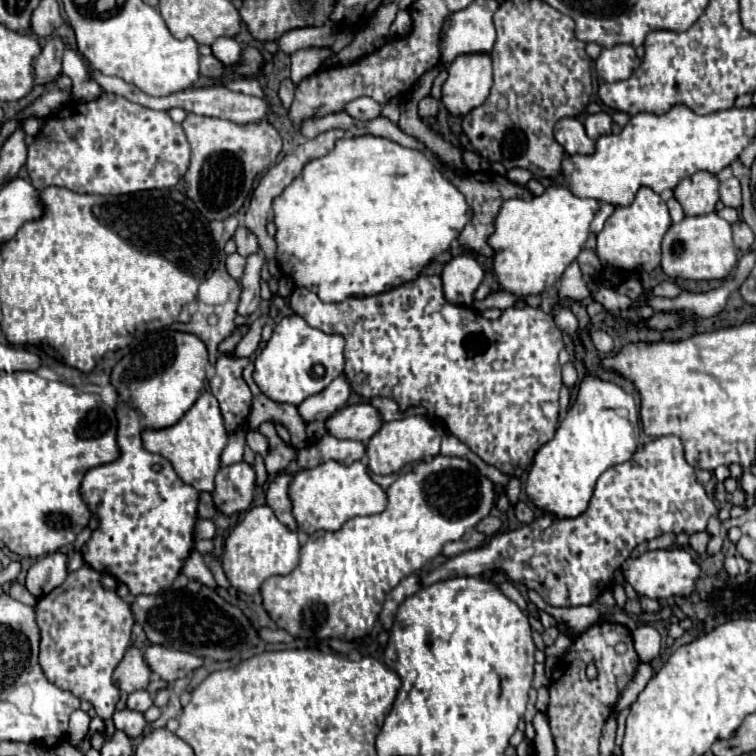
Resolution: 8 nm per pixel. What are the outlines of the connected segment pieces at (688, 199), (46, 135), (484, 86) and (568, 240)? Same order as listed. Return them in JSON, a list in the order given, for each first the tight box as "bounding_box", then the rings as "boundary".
[{"bounding_box":[674,172,720,216],"boundary":[[[696,172],[676,186],[674,196],[682,204],[686,216],[702,216],[714,210],[718,202],[718,186],[720,182],[714,174]]]},{"bounding_box":[26,92,190,194],"boundary":[[[102,92],[92,102],[76,102],[52,114],[40,130],[36,142],[28,146],[26,170],[36,190],[48,186],[62,186],[78,194],[130,194],[138,190],[172,188],[184,176],[190,164],[190,146],[180,124],[168,112],[148,110],[140,104],[128,102],[118,94]]]},{"bounding_box":[442,54,492,114],"boundary":[[[460,54],[448,68],[448,80],[442,86],[442,102],[452,114],[468,114],[472,108],[480,106],[488,98],[488,90],[492,88],[492,60],[490,54]]]},{"bounding_box":[488,186,598,298],"boundary":[[[550,186],[542,196],[536,196],[532,200],[508,200],[504,206],[500,206],[500,212],[494,218],[494,232],[488,236],[488,246],[492,248],[492,272],[496,276],[498,286],[504,292],[510,292],[518,298],[522,296],[536,296],[544,292],[546,288],[554,286],[566,266],[574,262],[584,248],[584,242],[590,234],[590,222],[594,214],[598,212],[598,200],[582,200],[574,196],[568,188]]]}]

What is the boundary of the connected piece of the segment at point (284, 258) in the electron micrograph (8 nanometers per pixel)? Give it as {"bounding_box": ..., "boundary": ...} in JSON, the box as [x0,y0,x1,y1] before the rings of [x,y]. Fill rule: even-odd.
{"bounding_box":[272,136,472,302],"boundary":[[[372,136],[338,140],[332,152],[328,152],[326,156],[316,158],[316,160],[312,160],[312,162],[308,162],[304,166],[300,176],[296,176],[292,180],[292,184],[286,186],[284,192],[274,199],[272,209],[274,223],[278,228],[275,241],[278,244],[278,266],[280,266],[282,274],[290,278],[296,286],[304,286],[304,288],[316,292],[320,296],[320,300],[324,300],[324,302],[342,302],[342,300],[346,300],[350,296],[374,296],[374,294],[388,292],[388,290],[392,290],[396,286],[400,286],[402,282],[414,280],[434,256],[438,256],[444,250],[448,250],[448,246],[458,238],[460,230],[472,218],[472,208],[466,204],[464,194],[460,194],[460,190],[456,190],[456,186],[452,186],[440,174],[440,170],[436,168],[436,164],[430,158],[426,158],[420,150],[404,148],[404,146],[400,146],[400,144],[396,144],[392,140],[372,138]]]}

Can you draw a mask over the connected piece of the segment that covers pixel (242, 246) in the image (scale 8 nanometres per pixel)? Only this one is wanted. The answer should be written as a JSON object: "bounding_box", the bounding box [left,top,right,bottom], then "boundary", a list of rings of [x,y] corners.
{"bounding_box":[234,226,258,256],"boundary":[[[238,226],[236,228],[234,242],[238,246],[238,254],[240,256],[250,256],[252,252],[258,250],[258,240],[256,240],[256,236],[246,226]]]}

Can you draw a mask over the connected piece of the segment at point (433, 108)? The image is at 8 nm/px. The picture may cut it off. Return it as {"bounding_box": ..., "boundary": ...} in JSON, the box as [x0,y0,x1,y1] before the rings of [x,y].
{"bounding_box":[418,96,438,118],"boundary":[[[432,96],[424,98],[424,100],[420,102],[420,106],[418,106],[418,114],[420,114],[420,118],[436,116],[436,112],[438,112],[438,102],[436,102]]]}

